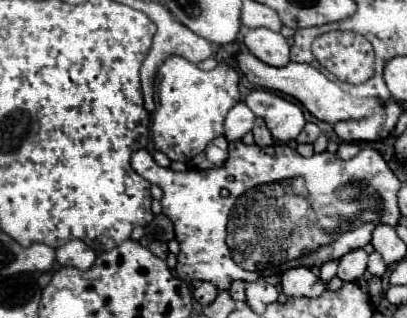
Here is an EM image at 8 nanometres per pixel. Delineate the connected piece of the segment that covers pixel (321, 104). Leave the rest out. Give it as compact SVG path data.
M239 51L235 55L239 71L257 87L263 89L271 89L271 91L279 91L283 95L289 95L293 99L297 99L299 103L303 103L303 107L309 109L309 113L313 113L319 121L331 123L335 125L337 121L345 121L345 119L359 119L369 115L369 111L373 111L377 99L363 99L363 101L353 101L347 93L341 91L341 87L337 87L333 81L329 81L319 69L315 69L313 65L307 63L293 63L289 61L285 67L273 67L263 63L261 59L257 59L255 55L251 55L249 51Z

